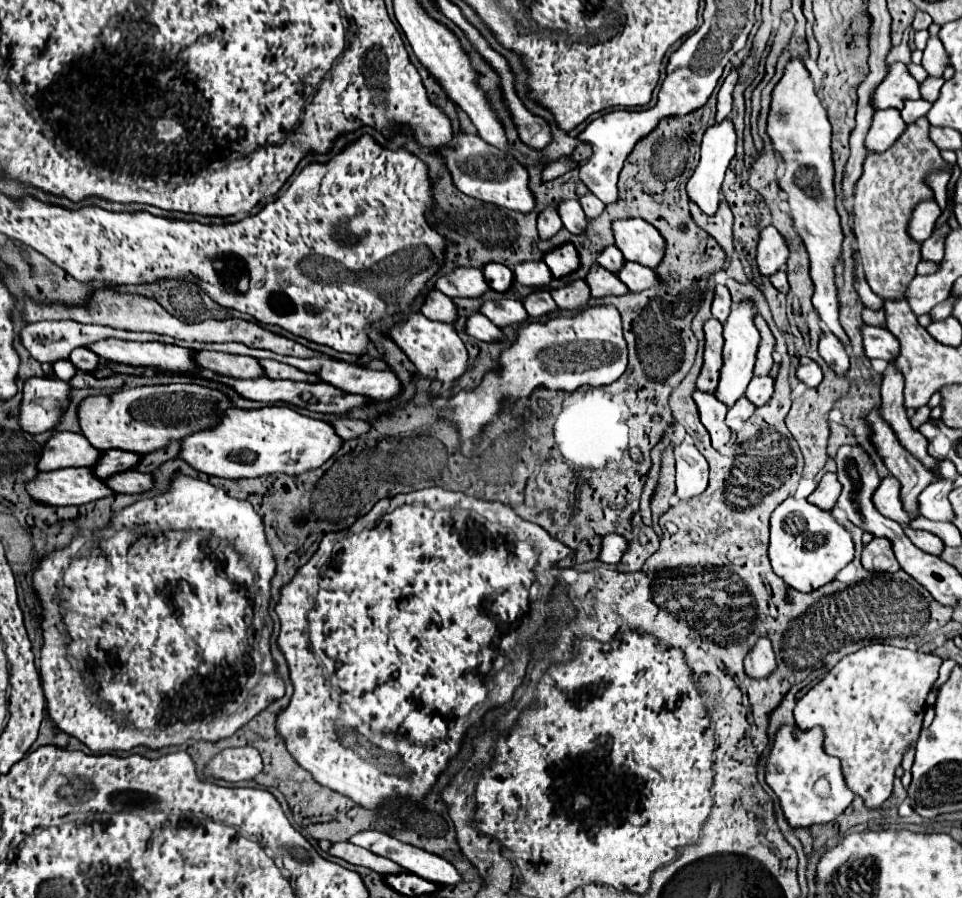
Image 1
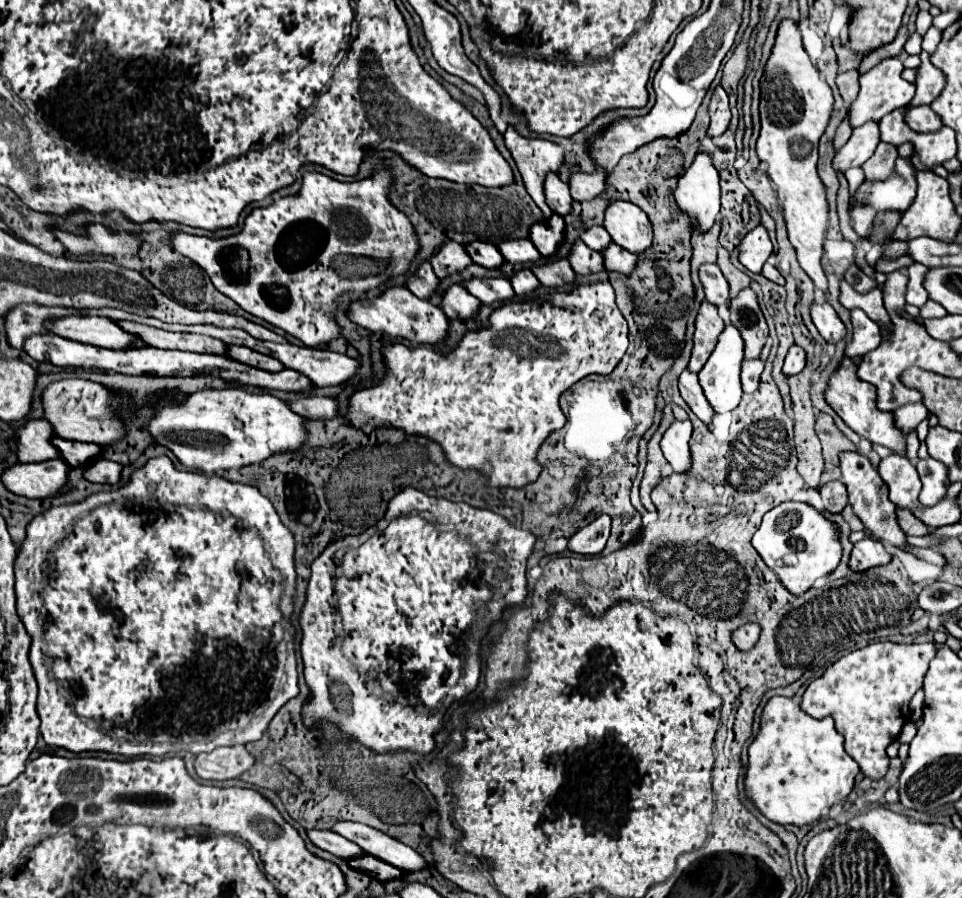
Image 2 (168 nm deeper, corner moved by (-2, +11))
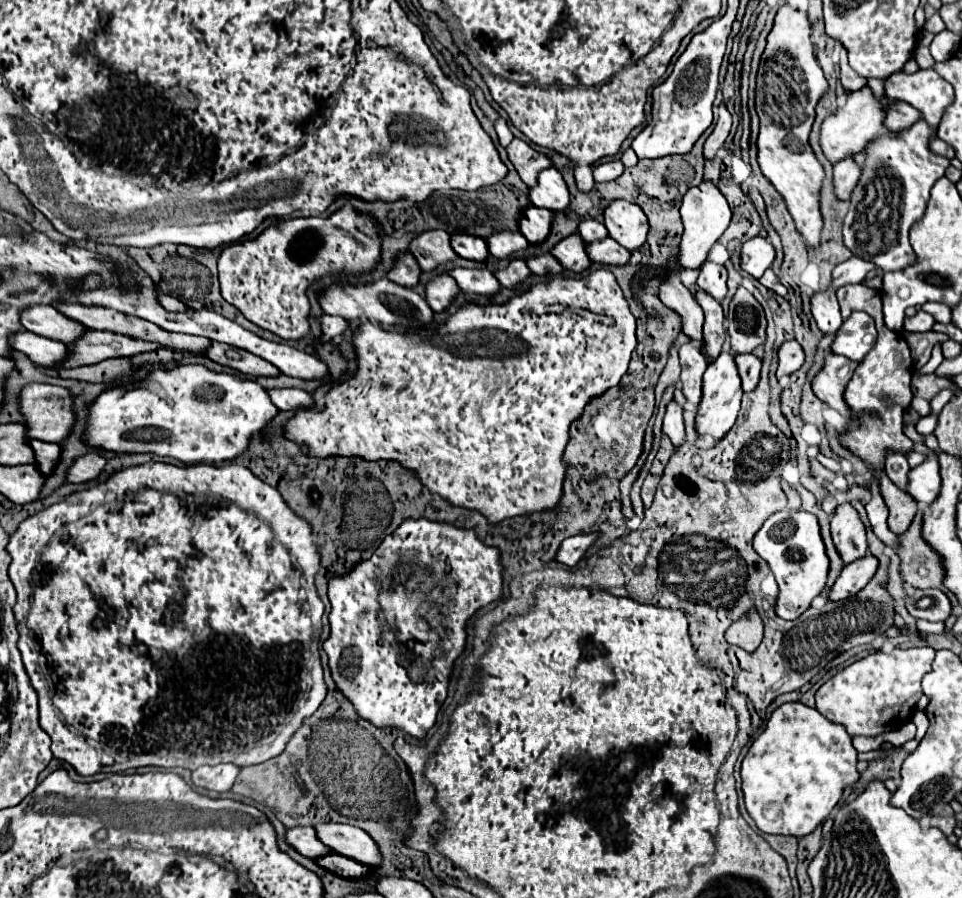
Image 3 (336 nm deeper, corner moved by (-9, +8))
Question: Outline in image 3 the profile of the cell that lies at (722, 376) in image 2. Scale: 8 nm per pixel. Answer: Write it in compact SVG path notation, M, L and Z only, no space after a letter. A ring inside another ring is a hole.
M721 351L721 355L713 361L713 365L707 367L703 375L703 399L697 411L697 431L699 435L713 435L715 439L721 439L737 421L737 415L741 411L741 377L737 373L735 353Z

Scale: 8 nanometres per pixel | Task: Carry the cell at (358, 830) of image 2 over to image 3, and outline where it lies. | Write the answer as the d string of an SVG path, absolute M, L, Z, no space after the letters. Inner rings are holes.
M323 823L315 827L317 837L331 845L331 849L339 855L345 855L349 859L355 859L363 865L377 867L383 863L383 855L379 851L379 845L373 841L373 837L367 837L367 833L353 825L343 823Z

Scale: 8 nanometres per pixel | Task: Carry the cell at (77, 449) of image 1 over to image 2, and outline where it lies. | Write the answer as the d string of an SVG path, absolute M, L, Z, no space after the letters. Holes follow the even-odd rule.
M28 420L16 430L18 438L18 460L20 462L44 462L58 458L52 446L52 426L46 420Z

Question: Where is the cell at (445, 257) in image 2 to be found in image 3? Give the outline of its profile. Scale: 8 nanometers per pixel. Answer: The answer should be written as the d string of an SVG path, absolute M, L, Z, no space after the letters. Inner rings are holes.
M433 229L431 233L421 233L411 243L411 253L417 257L423 271L435 271L459 255L451 247L451 237L443 229Z

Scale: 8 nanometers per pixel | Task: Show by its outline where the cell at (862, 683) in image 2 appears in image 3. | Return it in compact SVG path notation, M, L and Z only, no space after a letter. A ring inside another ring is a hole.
M933 647L899 649L889 653L875 651L867 657L841 669L835 677L823 683L815 693L815 709L829 721L845 725L851 737L877 737L879 733L895 731L911 721L917 701L921 699L921 679L931 669L935 657Z

